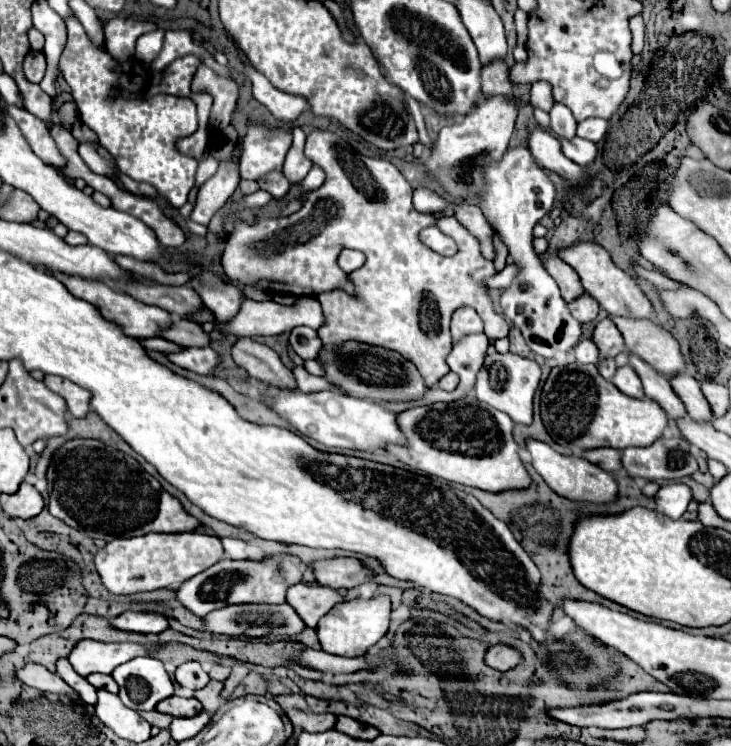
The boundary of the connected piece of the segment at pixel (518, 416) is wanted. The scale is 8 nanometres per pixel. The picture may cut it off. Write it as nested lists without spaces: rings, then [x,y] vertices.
[[[494,352],[486,356],[484,366],[478,372],[476,396],[480,402],[506,412],[514,422],[532,424],[532,398],[538,388],[538,382],[540,382],[540,366],[534,360],[522,358],[512,352],[506,354]]]

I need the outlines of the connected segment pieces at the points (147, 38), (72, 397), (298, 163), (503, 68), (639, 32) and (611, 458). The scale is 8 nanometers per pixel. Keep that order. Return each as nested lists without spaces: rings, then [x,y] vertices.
[[[156,30],[156,32],[148,32],[144,36],[138,38],[136,42],[136,58],[140,62],[144,62],[146,66],[152,64],[152,60],[158,56],[158,52],[162,50],[162,40],[164,40],[164,34],[162,30]]]
[[[44,376],[44,384],[46,384],[52,392],[60,394],[60,396],[66,400],[68,410],[70,410],[70,414],[72,414],[74,418],[82,418],[82,416],[88,414],[88,410],[90,410],[90,406],[88,406],[90,392],[88,392],[88,390],[84,390],[84,388],[76,386],[74,382],[64,380],[64,378],[60,378],[60,376]]]
[[[292,128],[292,136],[294,136],[294,142],[292,142],[292,150],[288,152],[286,156],[286,162],[284,162],[284,176],[292,182],[292,184],[298,184],[306,178],[306,174],[310,172],[312,164],[306,160],[304,156],[304,142],[306,142],[306,134],[302,132],[302,128]]]
[[[494,62],[494,66],[482,68],[482,92],[486,98],[504,96],[510,100],[514,96],[512,90],[514,84],[510,82],[510,68],[504,62]]]
[[[640,14],[630,18],[630,30],[632,30],[632,52],[638,54],[642,52],[642,46],[644,46],[644,22]]]
[[[592,448],[592,450],[582,450],[582,458],[588,462],[600,466],[606,472],[616,472],[622,466],[618,466],[618,450],[614,448]]]

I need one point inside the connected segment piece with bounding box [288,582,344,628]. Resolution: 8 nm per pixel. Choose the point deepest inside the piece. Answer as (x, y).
(311, 604)

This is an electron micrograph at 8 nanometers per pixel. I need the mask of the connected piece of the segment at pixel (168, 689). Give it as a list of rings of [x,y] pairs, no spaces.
[[[138,656],[120,664],[112,678],[120,686],[120,700],[132,710],[154,710],[156,704],[174,694],[164,664],[152,656]]]

